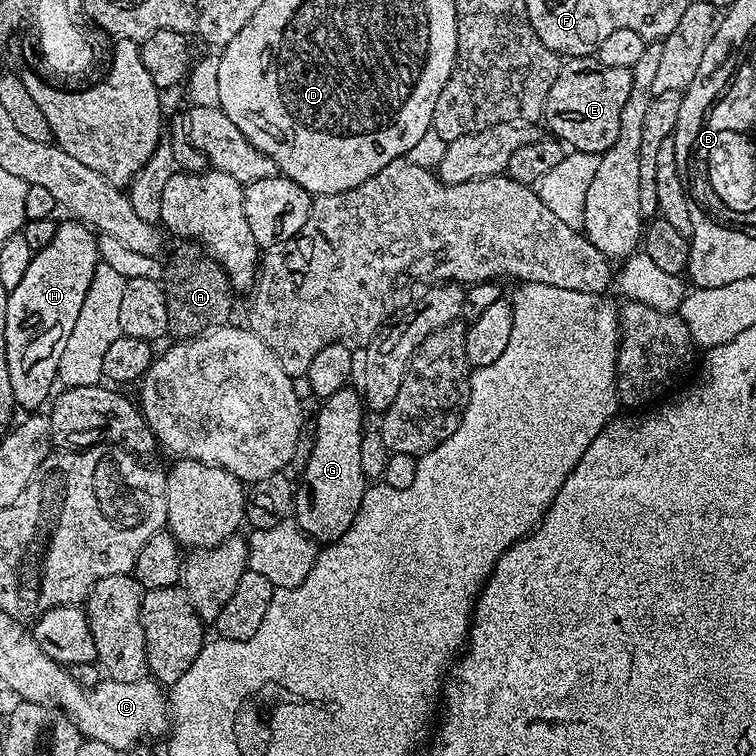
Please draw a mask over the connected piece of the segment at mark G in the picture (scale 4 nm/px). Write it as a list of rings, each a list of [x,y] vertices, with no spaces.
[[[349,386],[338,390],[338,394],[330,394],[330,398],[322,401],[319,407],[310,462],[306,465],[301,484],[299,481],[294,492],[294,519],[296,525],[313,540],[331,542],[350,530],[358,514],[358,506],[362,506],[366,487],[366,477],[362,470],[366,405],[361,393]]]

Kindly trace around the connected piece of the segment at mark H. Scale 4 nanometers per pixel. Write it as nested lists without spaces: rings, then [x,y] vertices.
[[[68,218],[65,221],[65,224],[61,223],[57,227],[54,238],[50,240],[50,246],[39,249],[33,255],[30,266],[27,267],[26,274],[22,277],[22,282],[15,286],[12,291],[9,291],[8,301],[6,302],[6,334],[4,335],[6,338],[6,366],[10,370],[10,386],[14,390],[16,403],[21,409],[23,407],[28,408],[24,410],[40,410],[43,409],[40,407],[44,403],[44,407],[49,403],[50,397],[53,395],[52,384],[55,385],[57,383],[59,359],[62,357],[62,352],[66,347],[66,340],[70,338],[71,331],[74,329],[74,322],[77,321],[78,314],[81,313],[82,302],[86,299],[86,292],[90,288],[91,280],[95,276],[97,265],[100,264],[100,255],[96,249],[97,233],[89,228],[87,224],[75,218]]]

